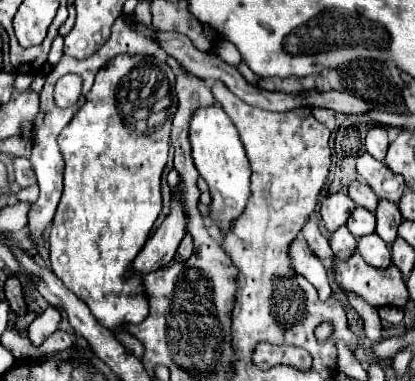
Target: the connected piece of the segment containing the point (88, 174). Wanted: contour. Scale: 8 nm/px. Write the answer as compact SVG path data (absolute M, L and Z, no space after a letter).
M118 55L114 61L106 63L106 67L98 71L94 87L86 95L86 103L58 137L58 145L66 161L66 171L64 193L50 225L52 271L76 297L88 303L92 315L96 315L98 323L108 331L142 323L142 319L148 317L148 295L142 285L142 275L132 271L132 261L142 251L150 237L152 225L162 211L160 179L170 149L172 119L166 119L166 123L162 123L154 135L134 135L134 131L122 123L118 107L114 107L114 91L118 91L118 83L122 83L122 79L126 79L134 67L142 67L142 55Z

